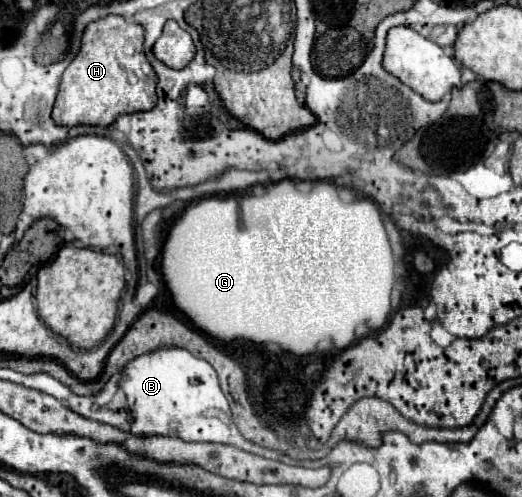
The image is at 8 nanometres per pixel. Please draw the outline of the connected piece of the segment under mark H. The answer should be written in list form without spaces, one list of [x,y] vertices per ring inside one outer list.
[[[107,16],[97,22],[91,22],[85,28],[81,50],[79,50],[77,58],[69,64],[69,68],[63,72],[51,118],[61,126],[87,124],[87,126],[105,128],[105,126],[113,124],[115,118],[121,114],[151,110],[157,102],[155,86],[157,86],[157,76],[143,54],[143,28],[135,22],[125,20],[123,16]]]

